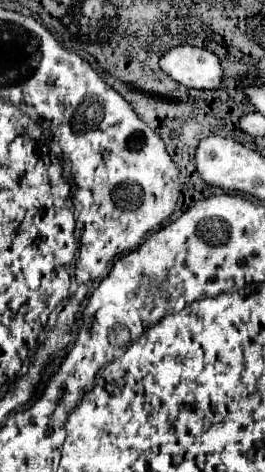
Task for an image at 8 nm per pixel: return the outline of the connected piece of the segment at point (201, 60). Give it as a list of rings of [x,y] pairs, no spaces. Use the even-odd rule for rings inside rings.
[[[188,44],[166,52],[160,64],[170,78],[174,78],[186,88],[196,90],[216,90],[220,88],[224,76],[220,58],[214,52]]]

